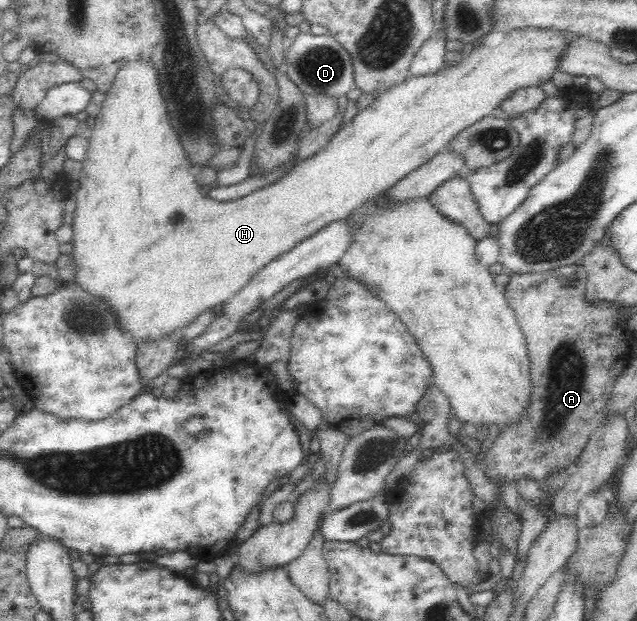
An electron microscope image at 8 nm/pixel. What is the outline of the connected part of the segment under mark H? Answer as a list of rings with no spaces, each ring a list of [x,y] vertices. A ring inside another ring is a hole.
[[[529,27],[529,29],[520,28],[517,30],[511,30],[509,33],[507,33],[507,36],[502,40],[502,42],[497,43],[495,47],[488,48],[483,43],[479,44],[478,46],[471,47],[467,49],[464,53],[463,59],[460,63],[457,63],[457,65],[453,67],[443,67],[441,68],[437,73],[434,73],[433,75],[426,75],[426,76],[419,76],[419,77],[413,77],[409,76],[403,83],[397,84],[396,86],[390,87],[388,90],[385,90],[384,92],[381,92],[381,95],[375,101],[370,104],[368,107],[363,108],[362,110],[359,110],[354,118],[348,122],[343,129],[339,130],[330,140],[329,143],[322,147],[315,155],[312,155],[311,157],[308,157],[307,160],[303,161],[303,163],[299,163],[297,167],[294,167],[293,169],[290,169],[283,177],[279,178],[278,180],[274,181],[271,184],[267,184],[266,186],[257,189],[255,191],[252,191],[248,195],[245,195],[243,197],[237,198],[236,200],[232,201],[226,201],[221,202],[214,200],[209,195],[206,194],[205,189],[201,189],[201,187],[197,186],[196,178],[197,175],[195,173],[195,170],[192,166],[192,164],[188,161],[188,158],[186,156],[185,151],[183,151],[183,146],[181,146],[181,142],[179,142],[179,138],[177,138],[177,133],[173,132],[173,127],[169,125],[169,118],[167,118],[167,110],[165,110],[165,106],[163,105],[163,98],[161,98],[161,91],[159,91],[159,84],[157,84],[157,74],[155,74],[155,68],[153,68],[152,62],[143,62],[143,60],[139,60],[136,62],[131,62],[128,64],[125,64],[114,77],[114,80],[112,81],[112,86],[110,87],[110,90],[105,94],[105,99],[102,103],[102,107],[100,108],[100,113],[95,118],[95,124],[92,126],[92,132],[91,136],[88,139],[89,145],[86,151],[86,156],[84,157],[82,163],[82,171],[79,176],[79,179],[75,182],[76,188],[74,188],[74,192],[72,193],[72,196],[74,197],[76,201],[76,208],[74,210],[74,219],[72,222],[72,228],[73,228],[73,237],[70,241],[72,245],[72,251],[71,251],[71,258],[73,258],[73,271],[75,272],[75,275],[73,275],[73,278],[70,280],[69,283],[77,284],[77,286],[81,286],[81,290],[85,290],[85,292],[91,294],[92,296],[101,297],[101,301],[105,302],[105,306],[107,308],[111,307],[113,309],[113,316],[117,318],[117,322],[119,322],[119,330],[123,332],[123,334],[129,334],[129,338],[135,342],[135,346],[138,347],[140,343],[145,342],[156,342],[157,340],[167,338],[168,335],[175,334],[177,330],[181,330],[184,327],[187,327],[190,323],[193,323],[201,313],[206,311],[216,311],[216,309],[221,307],[224,303],[227,303],[236,293],[239,293],[247,283],[249,283],[249,280],[258,272],[263,269],[268,263],[271,263],[274,259],[277,259],[281,254],[287,253],[287,251],[291,251],[293,247],[295,247],[300,241],[303,241],[304,239],[307,239],[308,237],[311,237],[312,235],[315,235],[317,231],[319,231],[322,227],[325,227],[326,225],[329,225],[332,221],[339,221],[345,217],[350,216],[353,212],[356,211],[357,208],[360,208],[364,203],[367,203],[369,200],[372,200],[375,196],[378,196],[379,194],[387,191],[392,185],[395,185],[398,181],[401,181],[404,177],[407,177],[409,173],[416,171],[421,167],[421,165],[425,165],[429,159],[432,159],[435,157],[434,155],[437,155],[439,152],[445,150],[445,147],[448,143],[448,141],[451,141],[453,139],[454,135],[457,135],[459,131],[463,131],[463,129],[469,127],[469,125],[473,125],[476,121],[479,121],[482,117],[485,117],[487,115],[490,115],[491,111],[495,109],[495,107],[500,107],[501,101],[507,97],[507,95],[511,95],[513,91],[516,89],[521,89],[521,87],[529,87],[529,86],[538,86],[543,83],[543,81],[547,81],[547,79],[550,79],[551,74],[555,73],[557,71],[557,59],[561,57],[561,53],[565,51],[565,47],[567,47],[567,43],[569,43],[569,35],[567,33],[559,33],[558,31],[554,31],[553,29],[537,29],[535,27]]]

